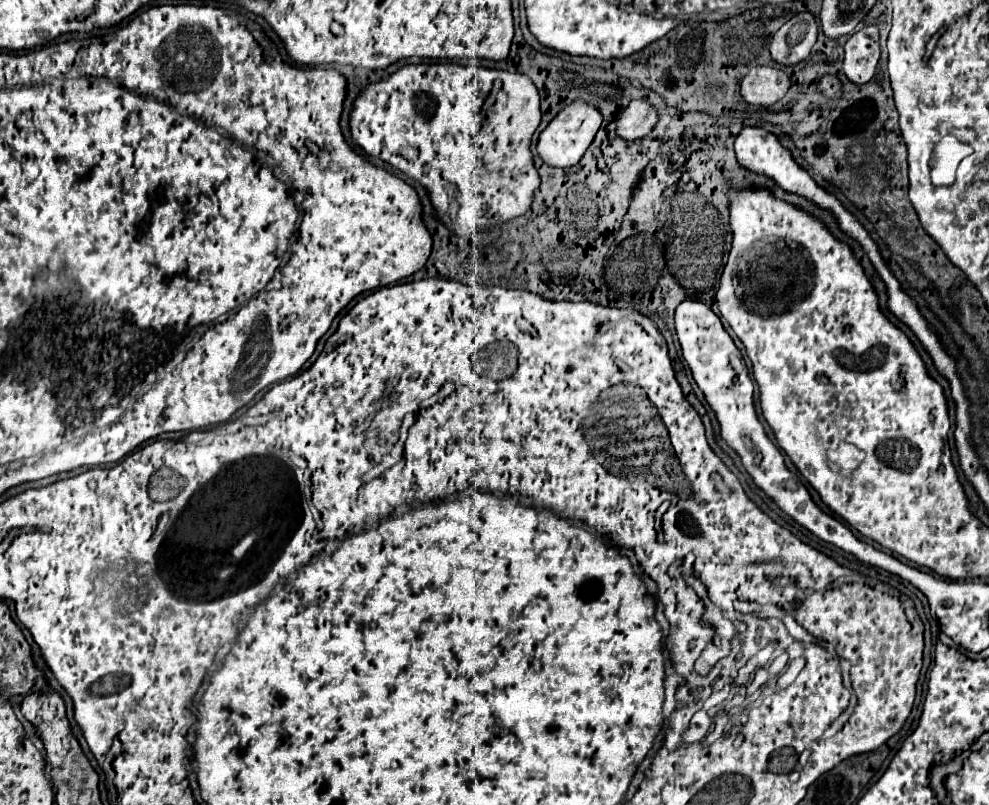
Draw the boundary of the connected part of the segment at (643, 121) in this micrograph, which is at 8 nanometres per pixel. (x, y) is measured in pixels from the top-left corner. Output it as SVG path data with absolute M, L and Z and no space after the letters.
M631 100L617 122L617 134L625 140L643 138L657 122L657 112L645 100Z

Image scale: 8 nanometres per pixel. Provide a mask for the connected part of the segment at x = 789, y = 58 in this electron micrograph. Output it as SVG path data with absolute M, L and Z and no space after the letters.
M809 10L795 14L771 38L771 58L781 64L795 64L809 56L819 36L819 22Z

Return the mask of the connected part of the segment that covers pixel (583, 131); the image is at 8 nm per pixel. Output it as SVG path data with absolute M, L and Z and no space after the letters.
M573 102L573 104L567 104L559 114L557 118L553 118L549 122L549 126L541 132L539 136L539 142L537 142L537 152L541 156L541 160L553 168L571 168L575 166L583 154L587 152L589 144L593 142L599 126L603 122L603 116L599 114L599 110L591 104L585 104L585 102Z

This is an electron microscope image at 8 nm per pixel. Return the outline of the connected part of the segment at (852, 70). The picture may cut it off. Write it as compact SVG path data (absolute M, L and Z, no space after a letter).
M865 26L861 32L853 34L845 44L843 72L851 82L865 84L873 78L879 56L879 28Z

